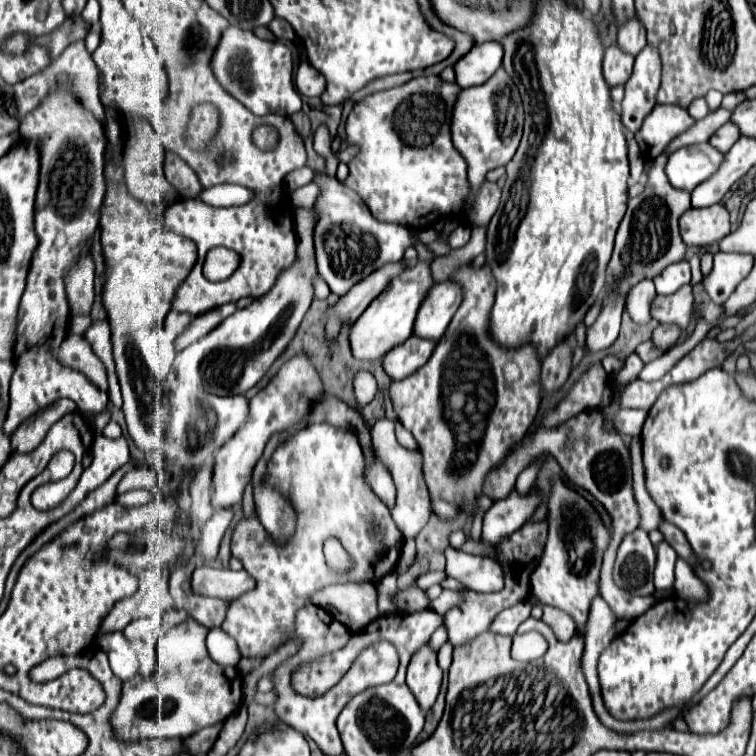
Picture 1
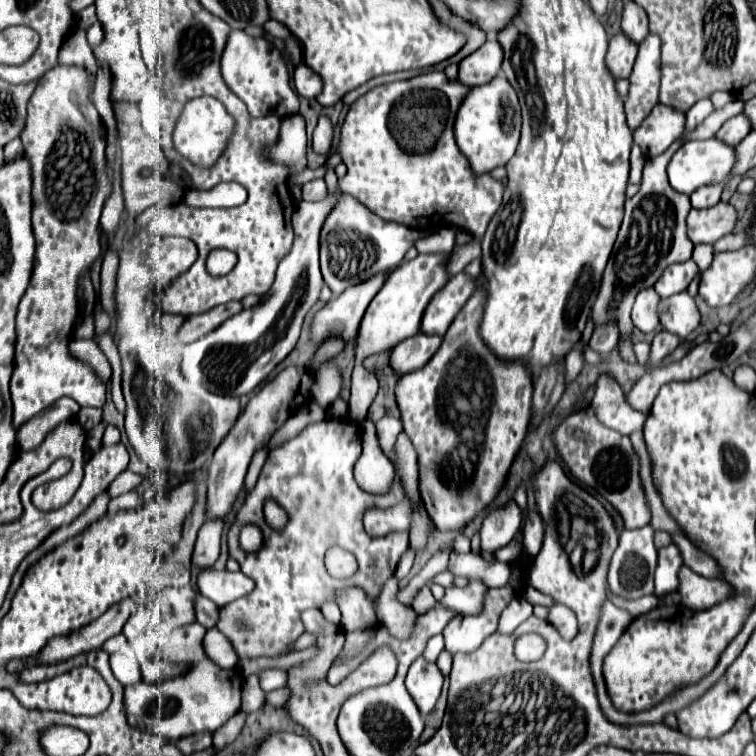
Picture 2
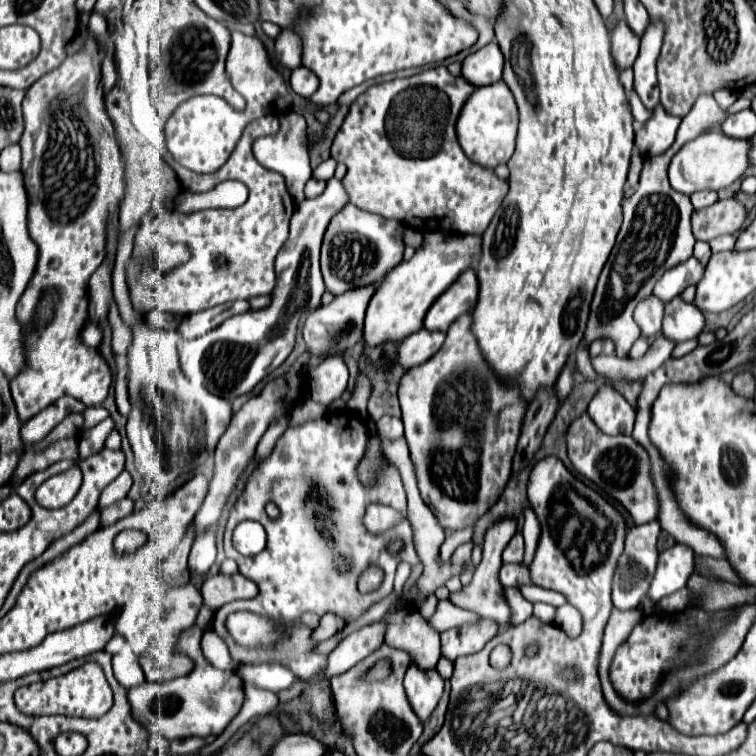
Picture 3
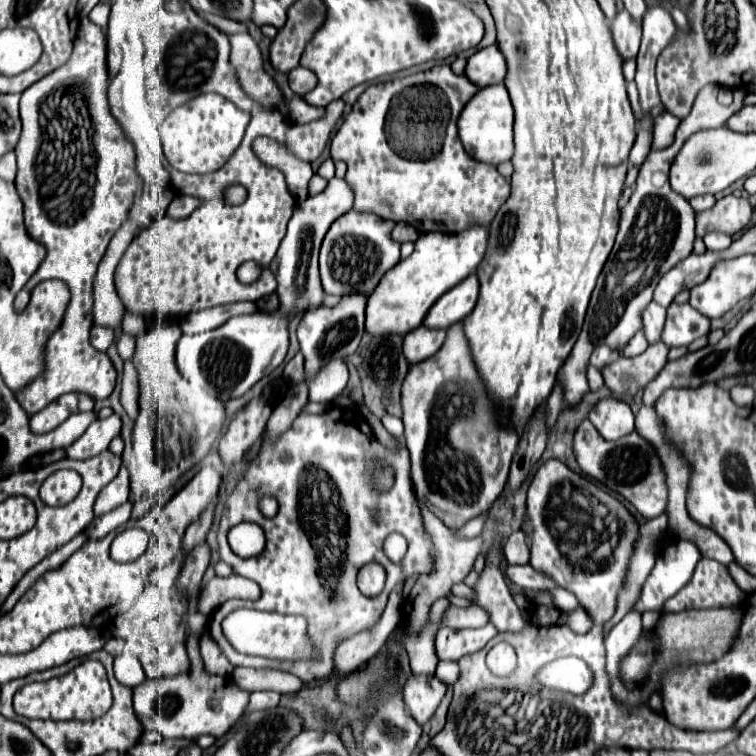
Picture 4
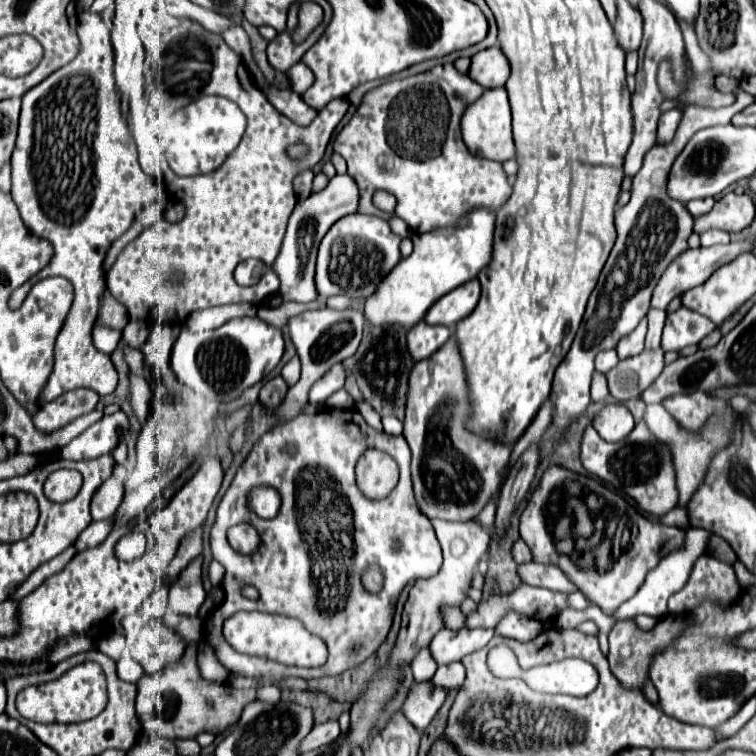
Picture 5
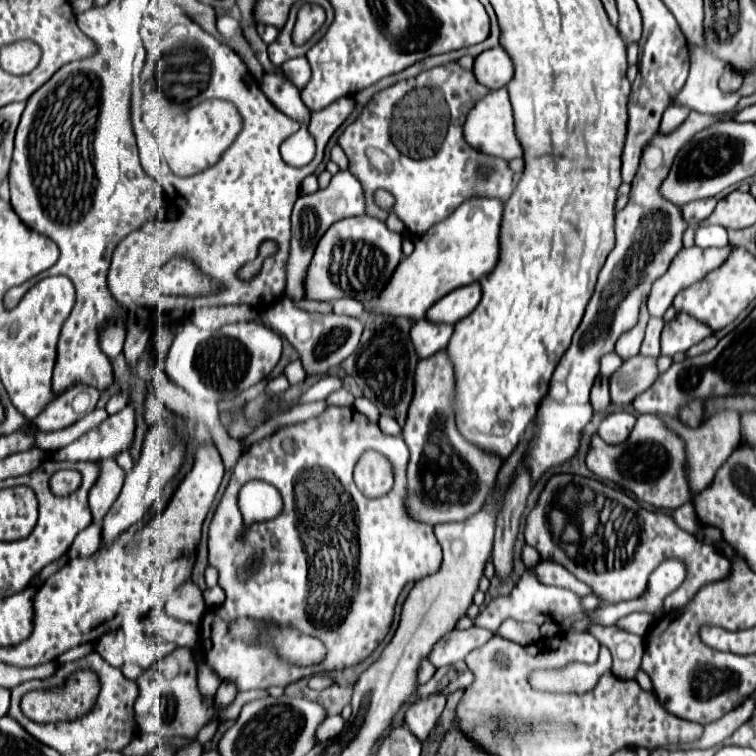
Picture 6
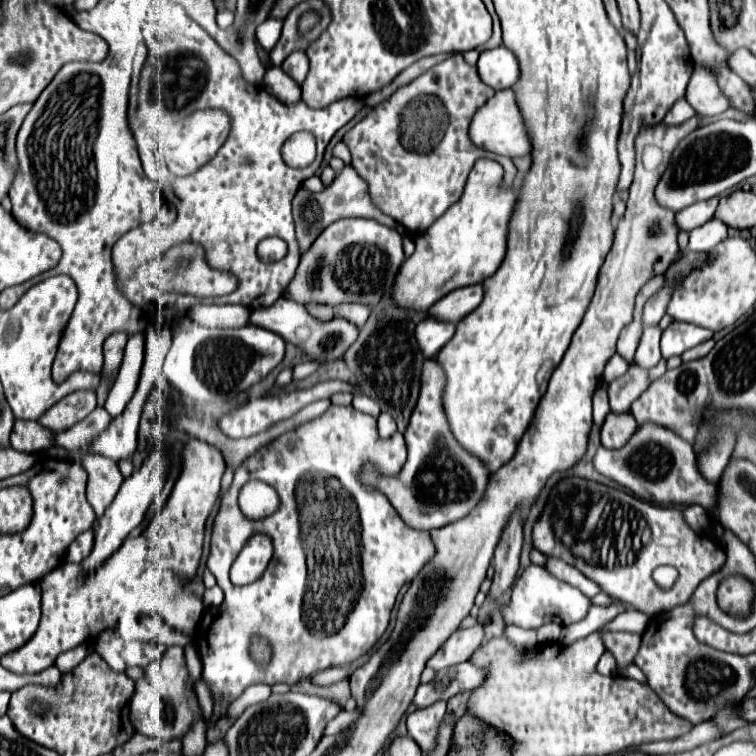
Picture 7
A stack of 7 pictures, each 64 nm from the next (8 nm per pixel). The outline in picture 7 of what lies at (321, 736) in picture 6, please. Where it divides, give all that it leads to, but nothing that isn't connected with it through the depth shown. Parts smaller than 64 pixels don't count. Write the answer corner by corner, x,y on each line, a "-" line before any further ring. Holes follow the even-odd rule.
342,710
334,720
328,722
328,726
324,728
324,734
338,734
338,732
346,730
356,720
356,716
360,716
360,710
354,710
354,712

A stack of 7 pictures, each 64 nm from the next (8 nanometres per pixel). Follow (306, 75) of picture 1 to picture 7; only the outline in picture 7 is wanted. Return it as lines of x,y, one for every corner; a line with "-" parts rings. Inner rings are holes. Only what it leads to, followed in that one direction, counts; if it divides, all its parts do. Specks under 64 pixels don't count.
294,52
290,54
284,64
282,64
282,70
296,82
296,84
302,84
306,74
308,74
308,58
304,52

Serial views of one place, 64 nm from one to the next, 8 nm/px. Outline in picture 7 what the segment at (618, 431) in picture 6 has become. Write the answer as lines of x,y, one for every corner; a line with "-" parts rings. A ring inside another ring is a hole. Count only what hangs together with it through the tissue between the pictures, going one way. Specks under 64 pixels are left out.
610,412
602,424
602,430
600,430
602,444
610,450
624,446
630,440
636,426
638,424
630,412
626,412
626,414
612,414

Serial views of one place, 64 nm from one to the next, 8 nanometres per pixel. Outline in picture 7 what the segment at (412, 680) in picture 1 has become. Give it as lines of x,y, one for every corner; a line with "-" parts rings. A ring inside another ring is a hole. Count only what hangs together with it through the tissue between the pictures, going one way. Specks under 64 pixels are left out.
438,700
428,708
420,708
408,714
408,720
406,720
408,734
416,740
416,744
422,748
424,754
428,754
436,746
436,736
438,736
438,728
444,718
444,712
446,712
446,702

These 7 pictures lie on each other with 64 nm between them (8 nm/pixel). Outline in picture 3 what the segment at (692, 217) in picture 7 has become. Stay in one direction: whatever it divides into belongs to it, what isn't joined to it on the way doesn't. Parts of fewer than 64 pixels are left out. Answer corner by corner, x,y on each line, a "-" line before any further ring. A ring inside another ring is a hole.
700,190
700,192
694,192
690,196
690,200
692,200
692,206
696,210
700,210
700,208
706,208
706,206
712,206
718,200
718,192
714,192
714,190

